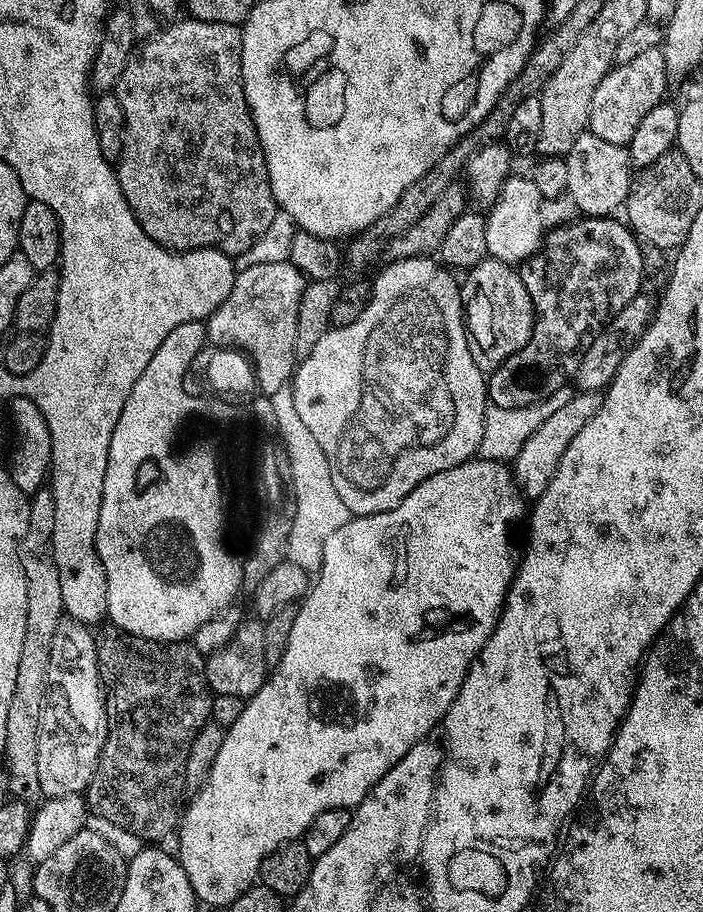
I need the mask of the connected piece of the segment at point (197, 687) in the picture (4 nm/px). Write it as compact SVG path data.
M108 626L104 633L96 636L96 653L98 654L98 670L100 671L100 683L106 689L104 705L108 715L108 737L104 743L104 749L100 755L100 761L96 763L96 772L92 775L92 781L86 789L86 803L93 817L108 819L115 826L125 827L131 834L141 837L144 842L160 842L163 836L168 836L177 831L182 815L182 805L186 800L184 775L186 774L186 754L190 750L190 742L198 734L198 730L204 724L209 723L212 714L213 693L208 686L208 679L204 673L205 656L190 642L183 640L147 640L141 636L132 636L128 632L121 632L115 626Z

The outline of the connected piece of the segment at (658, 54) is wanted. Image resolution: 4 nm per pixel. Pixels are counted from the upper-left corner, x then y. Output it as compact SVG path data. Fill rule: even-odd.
M663 47L645 50L642 54L630 58L630 62L616 64L598 82L594 98L590 98L590 118L588 131L606 142L628 145L634 138L634 130L642 123L642 118L654 110L665 99L664 91L668 88L670 77L666 70L666 58Z

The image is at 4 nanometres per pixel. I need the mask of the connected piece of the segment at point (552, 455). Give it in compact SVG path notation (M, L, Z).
M577 391L575 395L565 404L558 405L556 409L553 407L549 411L546 422L542 422L542 426L538 426L538 430L534 430L534 434L530 434L530 438L526 438L526 442L518 450L514 461L516 487L521 497L529 501L535 502L544 493L546 486L550 486L550 478L554 478L558 470L558 462L562 454L566 454L566 446L574 442L574 434L578 434L578 430L582 430L582 426L586 426L586 422L594 418L594 414L600 408L602 396L599 391Z

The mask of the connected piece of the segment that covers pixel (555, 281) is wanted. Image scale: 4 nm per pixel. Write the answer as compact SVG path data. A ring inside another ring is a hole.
M584 216L577 218L570 224L563 224L561 228L553 228L545 235L544 243L540 245L540 249L519 265L518 271L522 282L526 286L526 290L532 299L534 306L534 326L530 334L530 342L526 342L526 346L522 346L522 350L518 350L518 354L510 354L510 358L506 358L506 362L502 362L502 366L498 366L487 377L488 398L495 407L498 408L530 408L544 402L551 392L556 392L564 383L569 383L570 377L575 373L580 356L588 349L588 344L597 331L610 323L618 314L618 310L622 310L622 306L626 306L626 302L630 302L634 297L641 295L642 288L640 283L644 280L644 252L641 241L638 239L635 232L623 219L613 218L612 216Z

